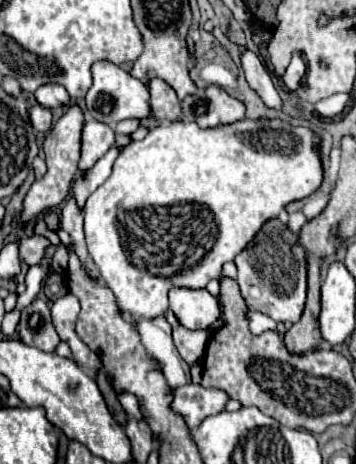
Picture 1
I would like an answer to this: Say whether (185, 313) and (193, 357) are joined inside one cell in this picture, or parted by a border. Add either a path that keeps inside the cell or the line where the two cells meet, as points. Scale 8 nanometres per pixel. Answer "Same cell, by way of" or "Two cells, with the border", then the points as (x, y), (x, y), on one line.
Two cells, with the border (169, 311), (172, 311), (176, 320), (188, 330), (208, 329)

